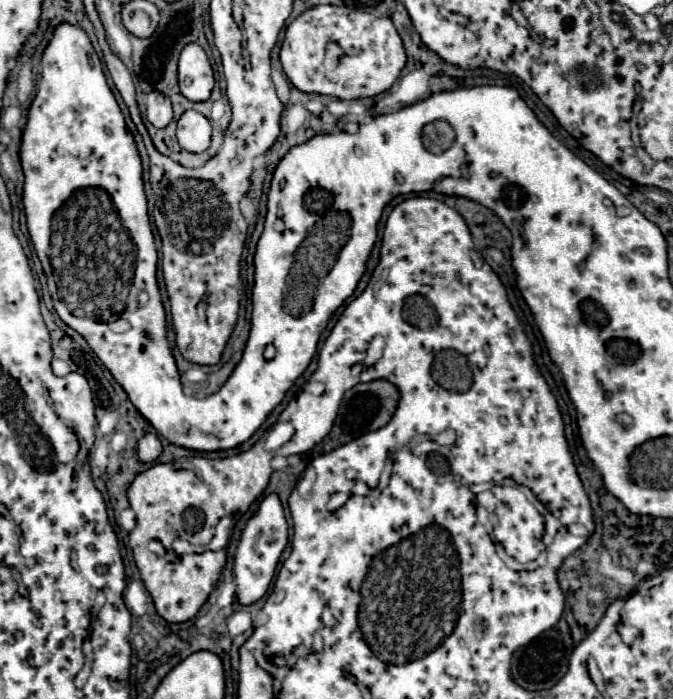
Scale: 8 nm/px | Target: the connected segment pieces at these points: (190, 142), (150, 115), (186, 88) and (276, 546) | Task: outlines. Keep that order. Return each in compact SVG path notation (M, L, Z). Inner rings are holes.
M185 111L177 121L177 141L185 151L201 153L211 143L211 123L199 111Z
M151 91L147 95L147 119L151 125L155 127L165 127L171 123L173 119L173 109L171 109L171 101L169 97L165 97L163 93Z
M197 43L183 47L179 55L179 89L189 101L205 101L215 85L209 59Z
M277 493L265 495L257 511L253 513L253 517L243 527L241 539L235 549L235 557L233 557L233 577L237 583L237 599L241 605L251 605L267 593L271 579L275 575L279 557L283 549L287 547L287 537L289 537L287 531L289 531L289 525L287 525L279 495Z

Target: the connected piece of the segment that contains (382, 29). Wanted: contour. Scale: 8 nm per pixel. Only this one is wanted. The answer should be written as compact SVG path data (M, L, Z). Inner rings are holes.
M318 5L301 13L285 31L285 39L281 43L279 61L283 65L285 75L291 83L303 93L321 93L337 99L359 99L359 97L371 97L377 95L393 85L393 81L399 77L401 69L407 62L407 57L401 45L401 37L397 35L391 19L376 17L367 11L355 9L355 7ZM329 43L337 43L339 53L331 55Z

